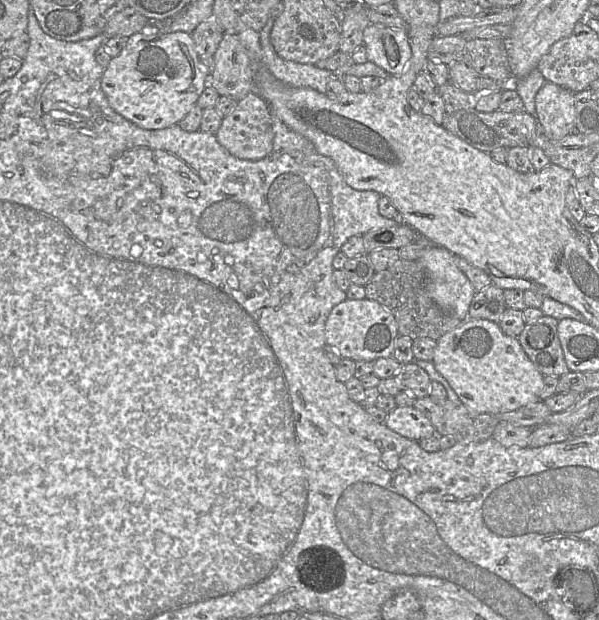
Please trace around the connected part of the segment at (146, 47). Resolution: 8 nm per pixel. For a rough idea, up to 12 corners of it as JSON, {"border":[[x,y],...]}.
{"border":[[185,32],[127,38],[102,75],[145,130],[176,126],[208,75]]}

